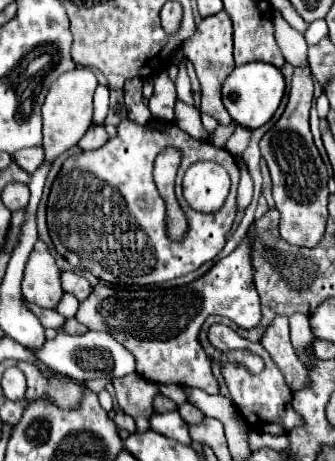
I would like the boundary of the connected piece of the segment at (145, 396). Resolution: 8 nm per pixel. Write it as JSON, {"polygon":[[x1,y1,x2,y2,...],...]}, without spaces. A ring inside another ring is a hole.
{"polygon":[[138,373,112,379,112,385,116,389,116,399,122,411,126,411,130,417,134,417,138,431,148,429,148,419,153,413,153,400,160,391,154,383,146,381]]}

